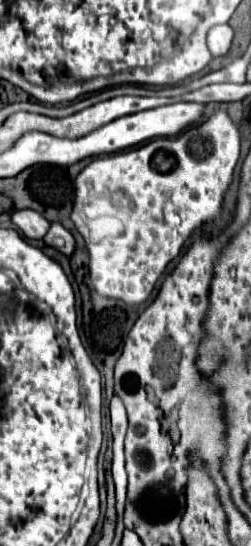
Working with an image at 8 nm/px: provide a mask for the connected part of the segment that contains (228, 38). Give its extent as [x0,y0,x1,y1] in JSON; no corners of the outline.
[208,24,232,56]

